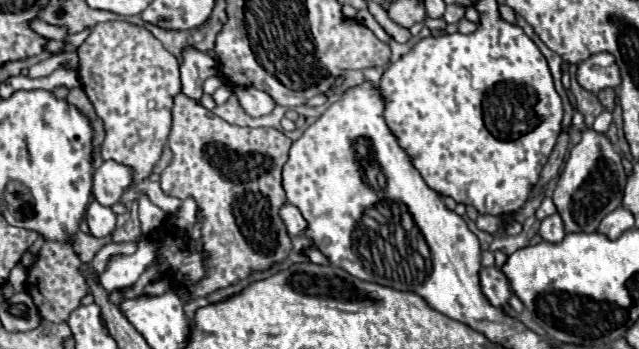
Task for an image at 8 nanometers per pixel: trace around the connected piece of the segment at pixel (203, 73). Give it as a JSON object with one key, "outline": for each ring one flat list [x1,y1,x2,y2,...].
{"outline":[[194,46,182,50,180,60,180,78,182,78,182,92,200,102,202,84,206,78,216,74,216,60]]}

